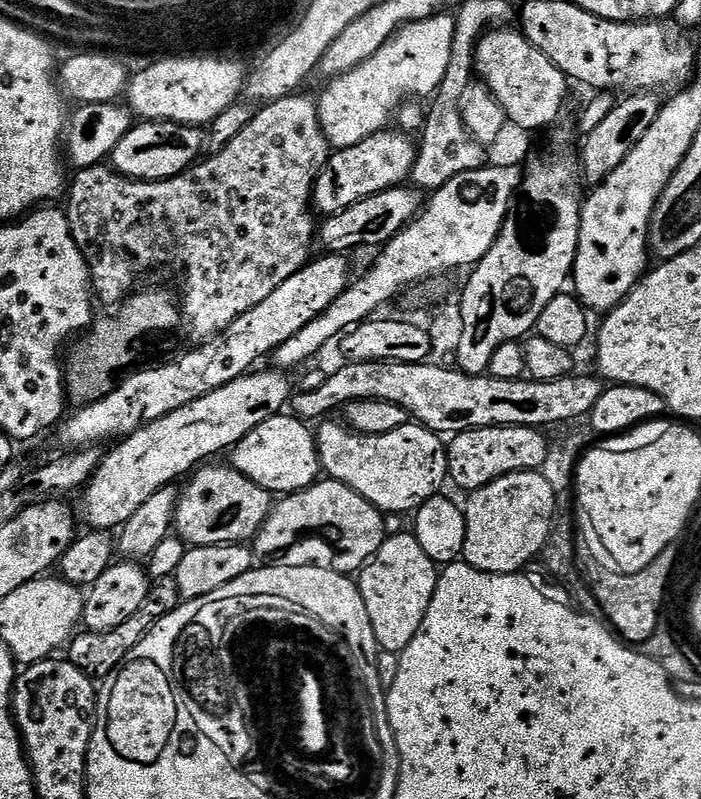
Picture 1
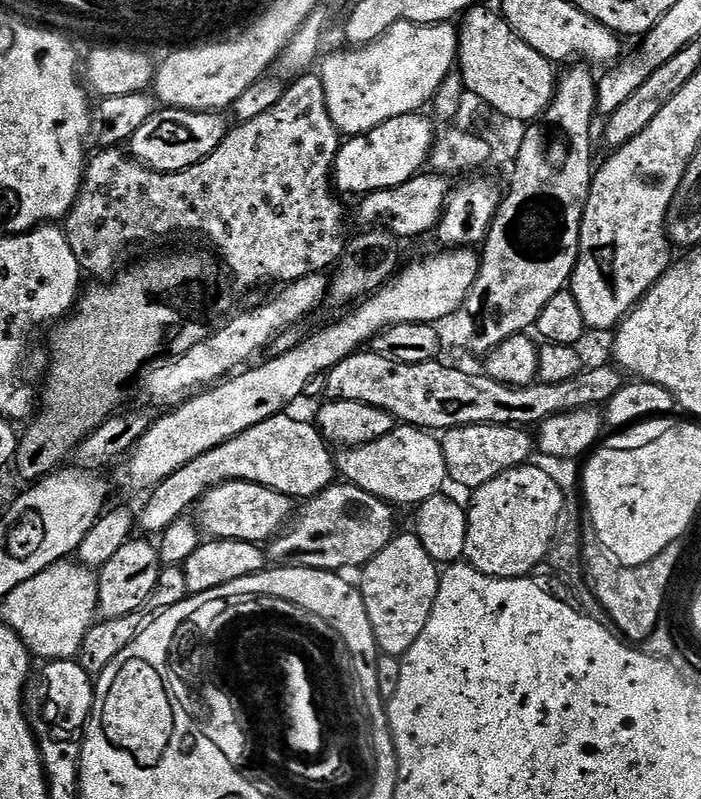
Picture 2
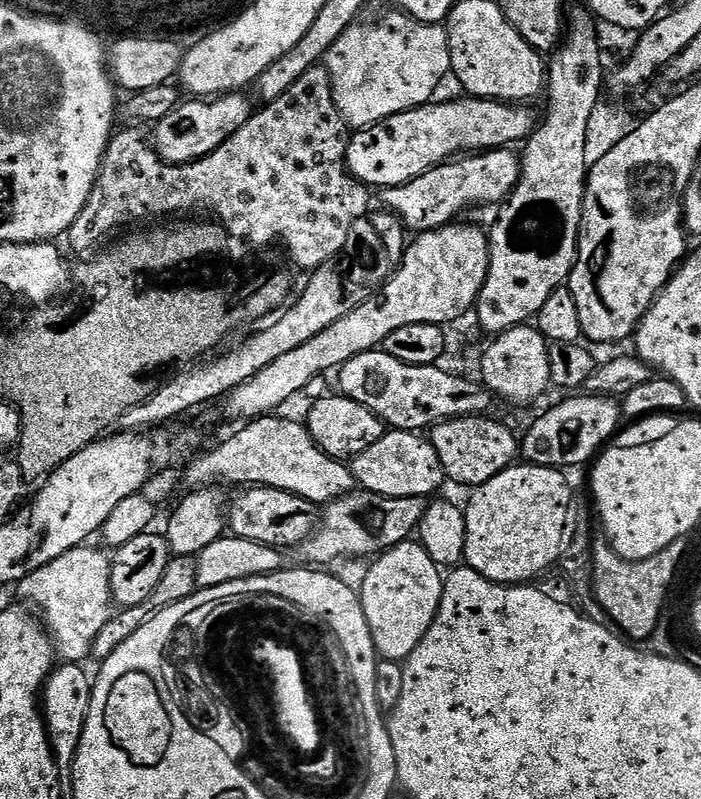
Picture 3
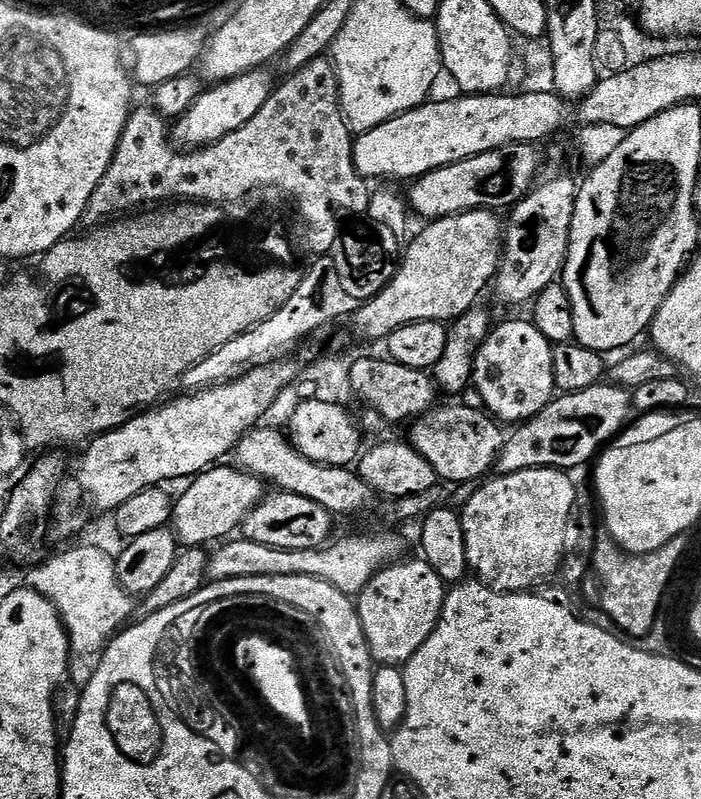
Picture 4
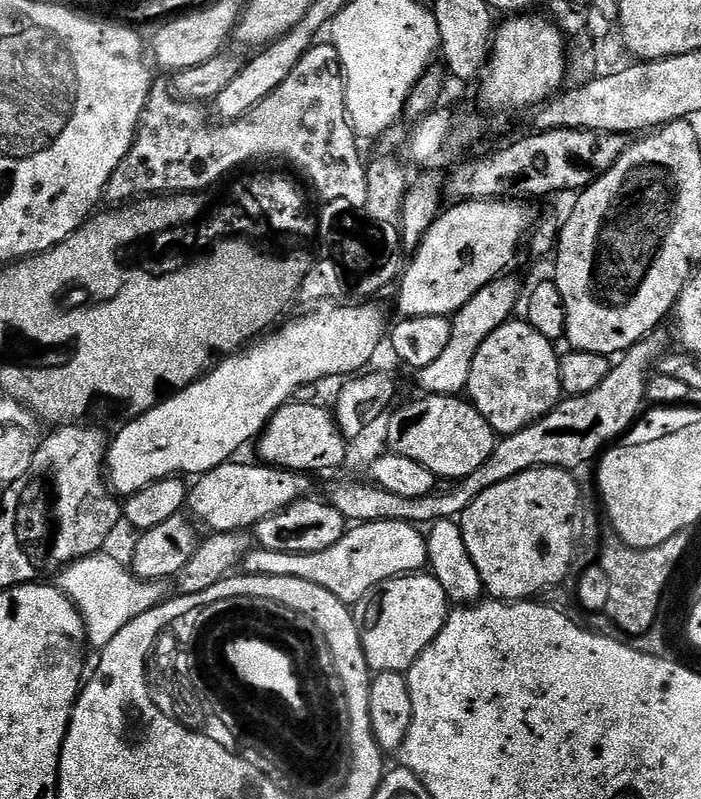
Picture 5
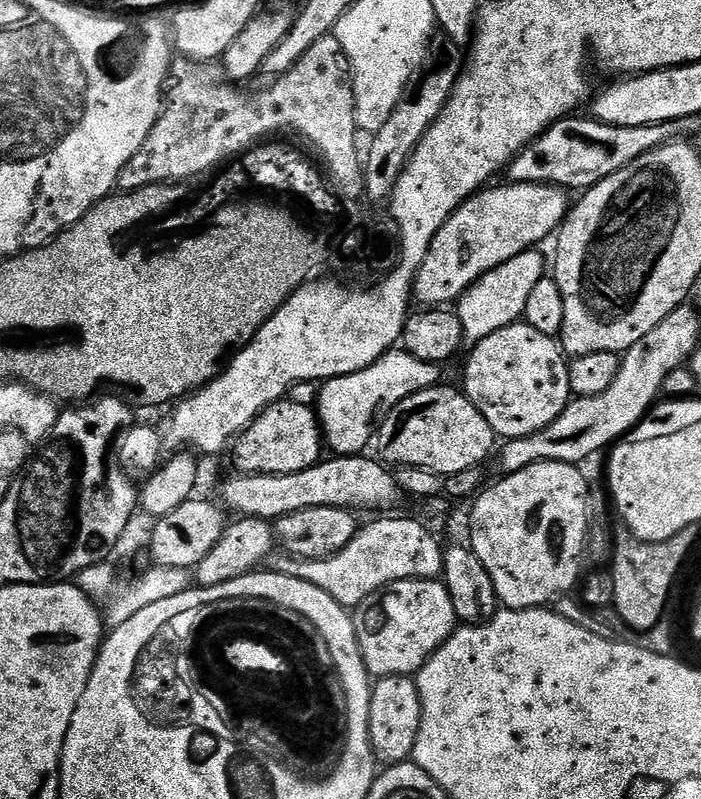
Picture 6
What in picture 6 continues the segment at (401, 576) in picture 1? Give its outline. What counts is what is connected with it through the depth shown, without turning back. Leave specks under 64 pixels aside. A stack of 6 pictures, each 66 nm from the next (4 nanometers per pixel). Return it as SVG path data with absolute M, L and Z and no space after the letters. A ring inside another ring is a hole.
M439 579L396 581L366 597L355 609L352 621L366 662L368 675L412 676L441 648L458 627L447 586Z

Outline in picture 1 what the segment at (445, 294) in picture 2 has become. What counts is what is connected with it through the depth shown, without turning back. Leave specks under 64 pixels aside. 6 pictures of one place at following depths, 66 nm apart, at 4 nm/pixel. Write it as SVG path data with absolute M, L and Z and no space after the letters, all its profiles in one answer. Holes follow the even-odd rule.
M253 370L247 376L234 378L234 382L226 382L218 390L166 414L149 424L143 424L137 432L123 437L115 445L113 452L105 451L103 460L97 466L95 472L83 489L84 494L84 516L88 519L87 527L92 530L116 530L128 521L130 514L150 498L159 488L167 488L175 485L176 479L187 477L197 466L211 461L220 451L231 450L250 430L257 428L262 422L266 422L272 416L281 415L284 408L289 407L293 399L292 384L287 380L285 373L280 370L272 372L260 372Z

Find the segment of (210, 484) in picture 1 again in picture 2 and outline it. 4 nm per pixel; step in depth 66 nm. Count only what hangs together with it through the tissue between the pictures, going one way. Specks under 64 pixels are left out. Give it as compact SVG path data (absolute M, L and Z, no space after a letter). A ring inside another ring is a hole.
M230 480L208 489L200 497L194 516L198 521L200 532L205 537L213 540L241 540L260 546L284 531L294 516L292 504L294 504L293 497L270 490L266 486Z

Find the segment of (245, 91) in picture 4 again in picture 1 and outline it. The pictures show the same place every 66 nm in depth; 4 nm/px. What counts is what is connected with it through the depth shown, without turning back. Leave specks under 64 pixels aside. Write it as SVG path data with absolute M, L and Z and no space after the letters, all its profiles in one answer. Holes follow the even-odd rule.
M144 120L132 127L114 147L110 164L117 172L133 180L165 180L176 177L197 163L203 148L206 148L206 136L195 124L179 124L174 120Z

